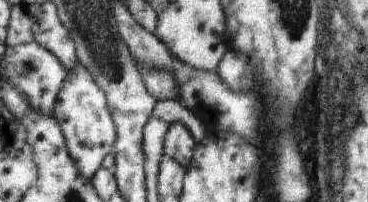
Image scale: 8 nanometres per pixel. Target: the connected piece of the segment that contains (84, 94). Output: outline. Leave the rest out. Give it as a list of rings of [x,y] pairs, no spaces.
[[[78,65],[72,71],[68,71],[62,88],[57,94],[52,116],[60,125],[67,151],[75,160],[76,168],[82,173],[82,176],[91,179],[101,167],[106,154],[112,151],[117,134],[105,92],[98,88],[86,67]]]

